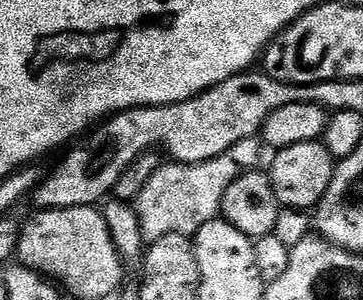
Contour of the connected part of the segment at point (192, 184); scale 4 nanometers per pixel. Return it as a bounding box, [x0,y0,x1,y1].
[135,138,263,244]

